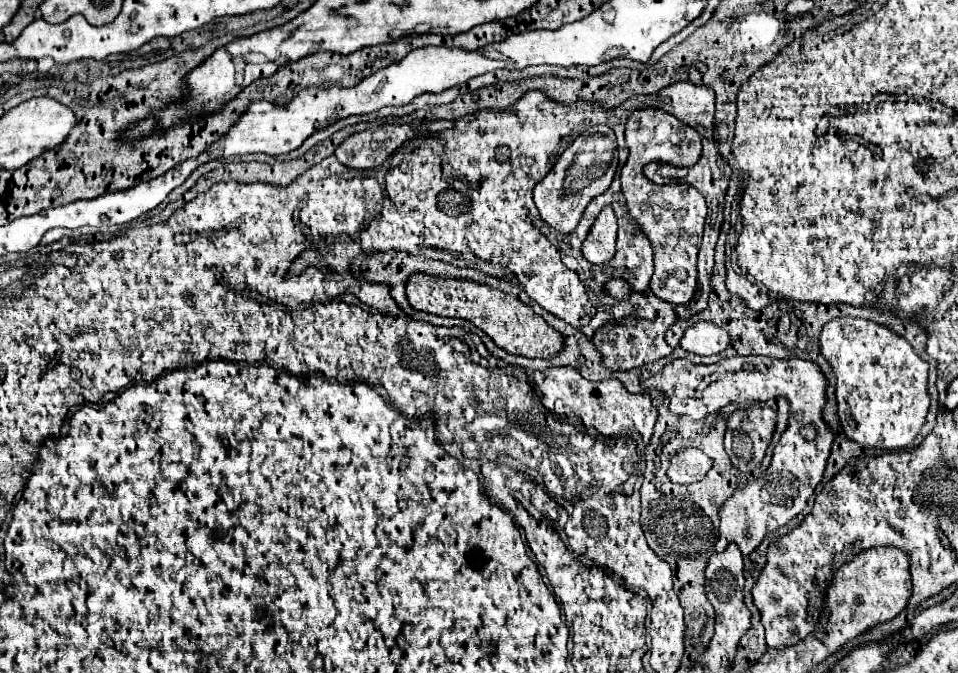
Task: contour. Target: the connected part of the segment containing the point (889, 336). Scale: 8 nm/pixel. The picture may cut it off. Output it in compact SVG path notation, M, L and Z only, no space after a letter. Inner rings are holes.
M841 316L841 318L833 318L831 322L827 322L823 326L821 352L829 360L829 364L833 366L833 372L837 376L837 386L835 386L837 408L839 408L843 432L849 440L853 440L861 446L899 450L899 448L909 446L917 438L921 426L925 424L925 416L929 410L929 392L927 392L929 364L915 354L913 346L903 336L899 336L897 332L889 330L887 326L871 322L871 320ZM847 414L853 416L853 420L857 424L855 428L849 426L849 422L845 418Z

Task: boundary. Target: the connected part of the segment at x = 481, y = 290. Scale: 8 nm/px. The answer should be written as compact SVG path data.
M419 272L405 282L405 294L413 310L469 320L509 354L521 354L525 358L553 358L563 352L561 332L551 328L541 316L533 312L533 308L525 306L519 298L497 288L477 284L465 278L433 276Z

